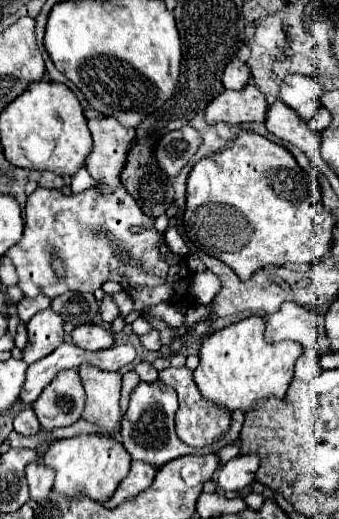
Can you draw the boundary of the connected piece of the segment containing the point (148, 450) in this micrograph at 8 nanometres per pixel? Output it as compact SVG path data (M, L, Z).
M138 383L136 389L132 391L130 395L130 407L128 411L124 413L124 419L122 419L122 429L120 429L120 437L122 437L122 445L126 447L126 451L130 453L132 459L138 459L138 461L144 461L144 463L150 463L152 467L160 469L162 465L166 465L168 461L176 459L176 457L182 457L182 455L208 455L208 453L216 453L220 451L222 447L234 443L240 435L240 427L242 427L242 421L244 421L244 413L232 413L232 425L230 425L230 431L228 435L224 435L224 439L218 439L216 443L208 445L208 447L202 447L202 449L196 449L196 447L188 447L186 443L182 443L182 439L176 435L174 431L174 413L176 413L176 405L178 405L178 399L176 399L176 391L164 383L156 383L150 385L150 383Z

